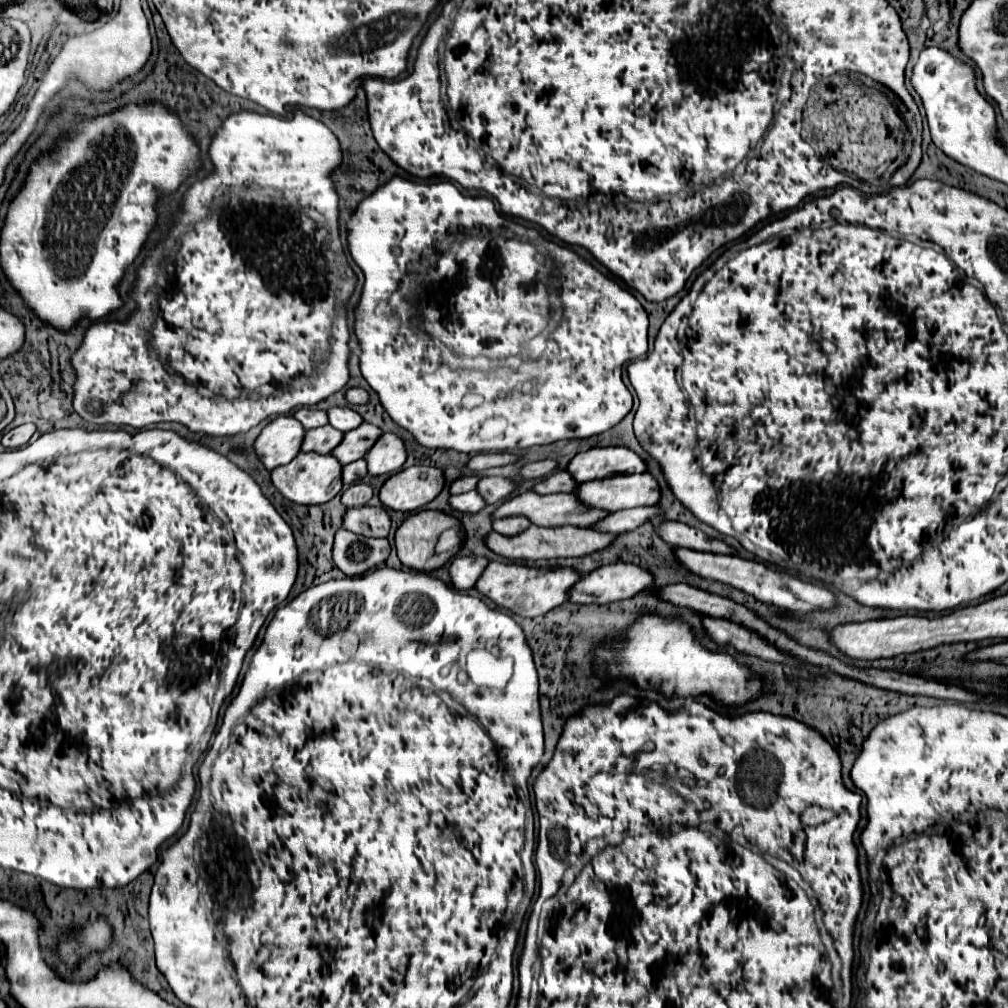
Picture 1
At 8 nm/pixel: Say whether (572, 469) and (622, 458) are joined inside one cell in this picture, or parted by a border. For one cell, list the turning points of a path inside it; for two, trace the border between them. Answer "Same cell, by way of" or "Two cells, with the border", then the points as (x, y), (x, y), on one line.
Same cell, by way of (609, 453)

